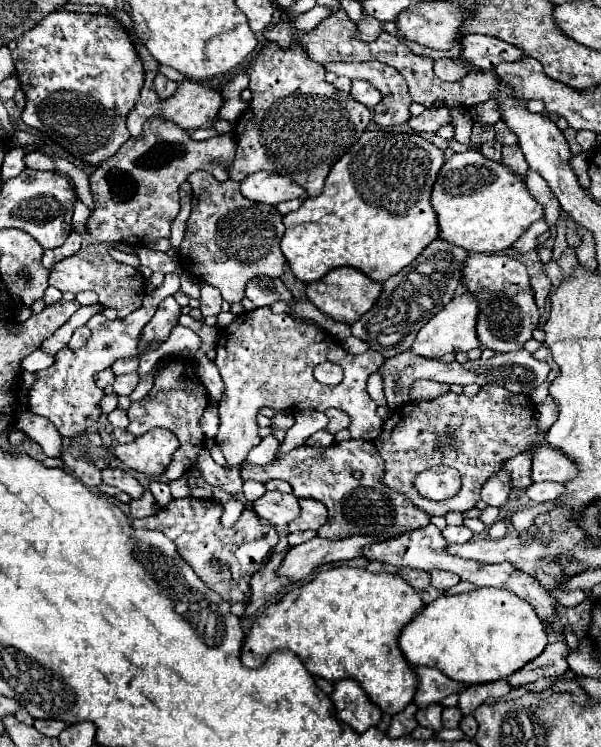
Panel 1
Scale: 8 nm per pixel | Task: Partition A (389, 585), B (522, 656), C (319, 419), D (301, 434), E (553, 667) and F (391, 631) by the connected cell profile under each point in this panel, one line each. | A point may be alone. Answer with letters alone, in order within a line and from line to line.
A F
B
C D
E

